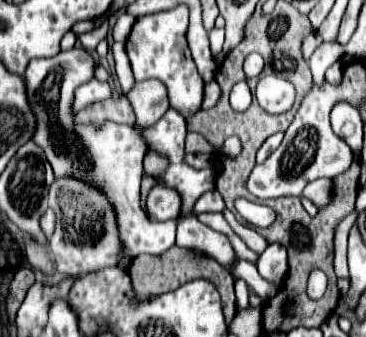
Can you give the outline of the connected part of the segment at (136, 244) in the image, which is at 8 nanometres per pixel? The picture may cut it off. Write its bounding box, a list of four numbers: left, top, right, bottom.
[24,47,176,257]

